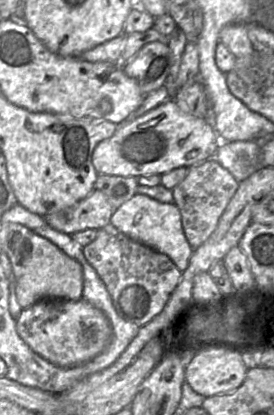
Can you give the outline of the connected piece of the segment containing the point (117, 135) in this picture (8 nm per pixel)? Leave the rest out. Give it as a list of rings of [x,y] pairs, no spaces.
[[[174,99],[118,125],[116,132],[97,144],[92,153],[92,164],[98,174],[140,177],[164,174],[175,168],[189,168],[214,158],[220,139],[209,119],[195,118],[183,113]]]

